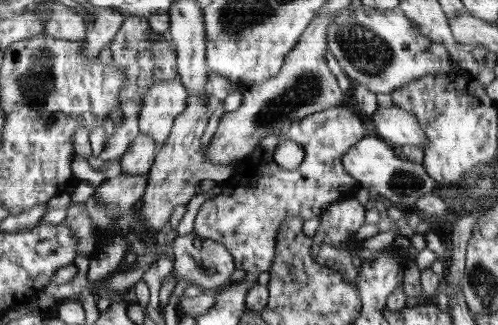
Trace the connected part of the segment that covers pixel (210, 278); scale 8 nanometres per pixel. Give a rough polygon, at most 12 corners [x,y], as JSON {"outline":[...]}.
{"outline":[[177,236],[170,274],[180,287],[222,288],[237,269],[228,247]]}

